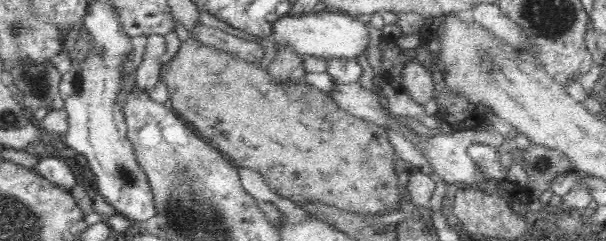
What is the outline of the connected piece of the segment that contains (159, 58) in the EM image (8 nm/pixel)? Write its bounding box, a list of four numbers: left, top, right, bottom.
[135,35,166,90]

